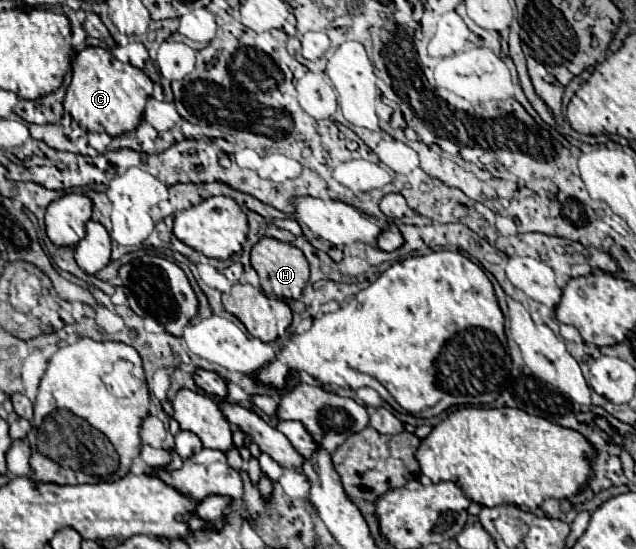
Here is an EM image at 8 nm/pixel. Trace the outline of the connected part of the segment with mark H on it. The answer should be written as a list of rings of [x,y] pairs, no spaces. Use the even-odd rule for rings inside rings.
[[[262,237],[262,241],[258,241],[252,247],[250,259],[252,259],[252,267],[260,275],[260,287],[264,289],[266,295],[280,299],[300,299],[302,289],[308,283],[308,261],[298,247],[290,243],[282,243],[278,239]]]

